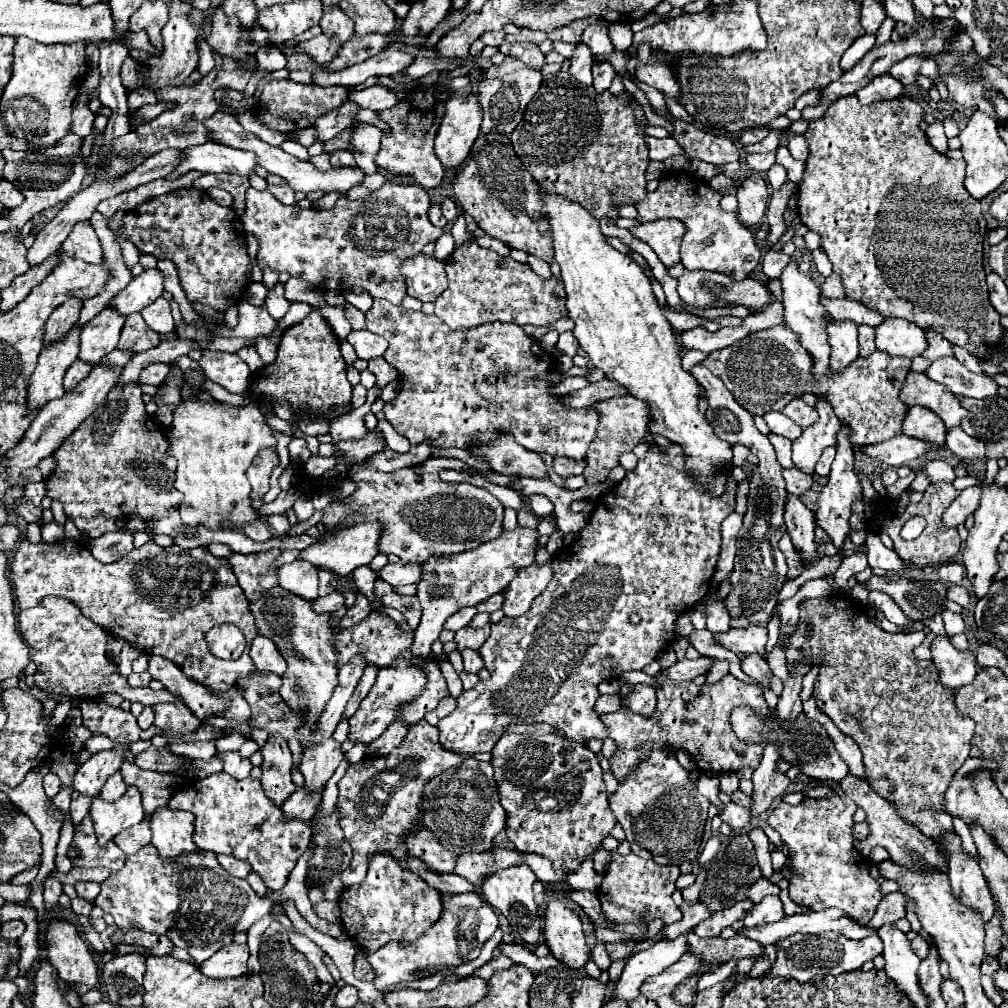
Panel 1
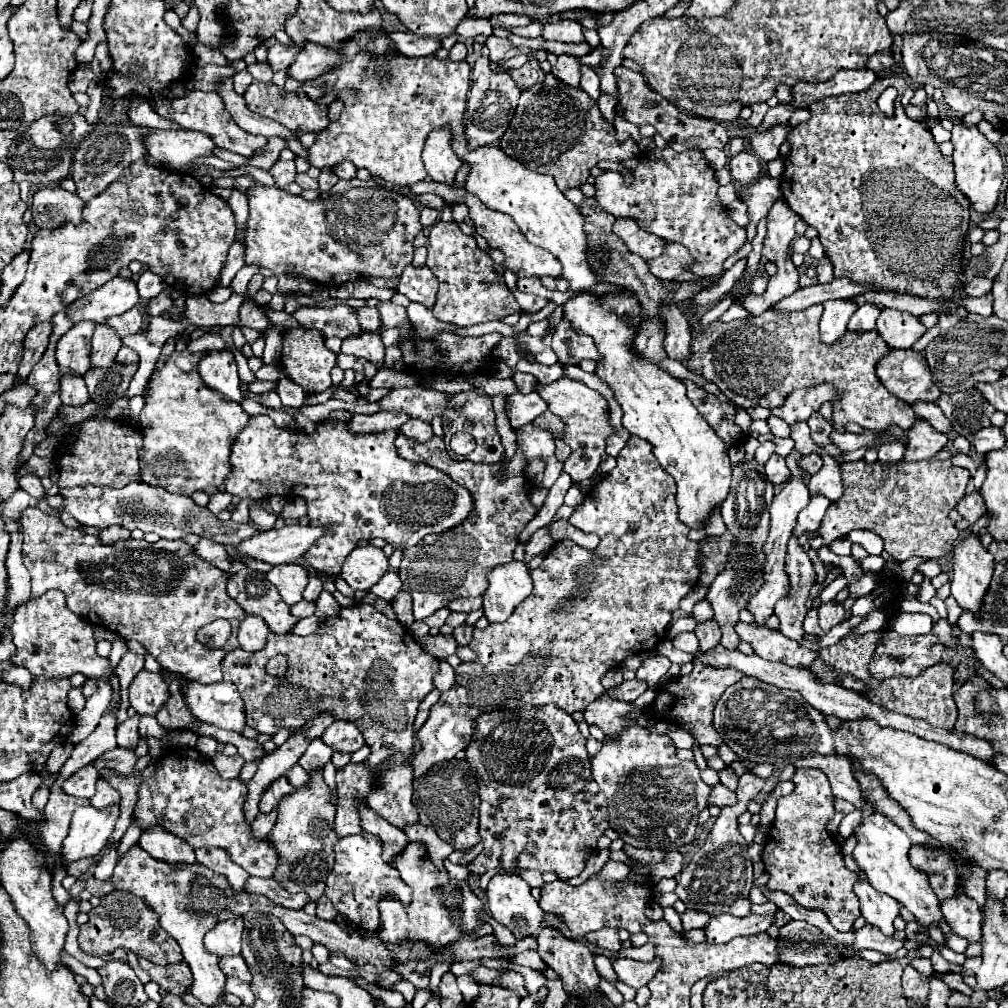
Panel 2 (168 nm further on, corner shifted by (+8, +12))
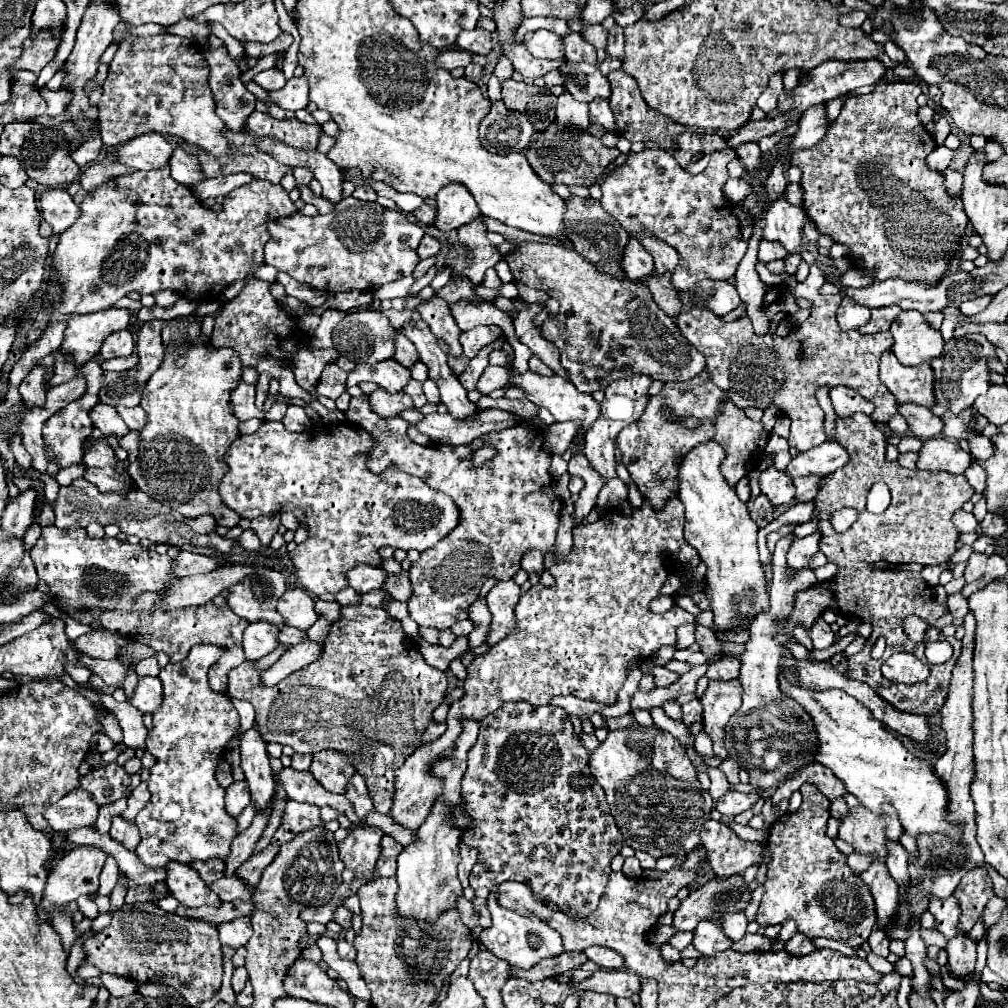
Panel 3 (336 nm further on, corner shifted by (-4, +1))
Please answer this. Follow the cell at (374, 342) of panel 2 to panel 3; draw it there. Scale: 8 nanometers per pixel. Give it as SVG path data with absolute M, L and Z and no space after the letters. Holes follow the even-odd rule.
M386 359L382 363L358 363L354 371L348 375L348 387L358 385L362 381L372 381L386 391L402 391L410 379L410 369L402 367L394 359Z

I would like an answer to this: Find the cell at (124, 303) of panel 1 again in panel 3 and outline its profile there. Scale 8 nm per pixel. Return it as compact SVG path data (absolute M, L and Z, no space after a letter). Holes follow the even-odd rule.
M118 307L96 311L84 317L72 317L64 331L62 351L70 353L74 357L76 367L80 367L82 363L98 355L104 339L110 333L118 329L128 329L130 321L132 321L132 311Z

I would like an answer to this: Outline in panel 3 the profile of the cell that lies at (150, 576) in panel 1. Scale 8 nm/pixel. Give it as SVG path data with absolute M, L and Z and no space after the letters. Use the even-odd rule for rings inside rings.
M48 525L42 527L42 535L32 547L30 557L36 565L38 577L50 587L50 593L62 599L60 611L80 623L90 623L94 615L86 615L78 611L78 607L102 607L98 619L102 619L104 629L122 633L154 651L164 651L170 657L170 663L182 663L190 647L198 643L226 647L228 651L208 671L210 689L216 693L226 693L228 671L246 661L242 651L242 633L248 627L248 621L234 615L222 595L202 607L184 607L178 611L162 611L162 607L154 607L154 611L130 611L138 595L148 591L166 591L166 587L170 587L174 573L172 557L168 555L158 555L154 549L130 545L124 539L92 539L82 527L58 529L56 525Z

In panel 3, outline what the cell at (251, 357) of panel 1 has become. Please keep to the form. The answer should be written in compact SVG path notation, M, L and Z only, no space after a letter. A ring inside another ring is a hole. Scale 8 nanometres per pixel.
M262 373L259 375L255 398L255 405L259 409L263 408L264 402L266 401L269 381L270 378L266 374Z

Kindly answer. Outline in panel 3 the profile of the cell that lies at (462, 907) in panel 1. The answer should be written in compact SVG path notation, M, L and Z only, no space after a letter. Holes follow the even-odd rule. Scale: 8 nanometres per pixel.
M466 721L464 731L456 741L456 753L454 757L440 759L434 763L432 771L434 775L444 779L444 793L436 799L430 815L426 821L418 827L418 839L416 843L404 847L404 851L398 855L398 895L396 895L396 909L402 917L412 917L418 921L434 921L442 911L450 911L456 907L456 901L462 897L462 885L456 875L456 867L460 863L458 853L458 839L460 831L450 827L446 819L450 817L452 807L460 805L460 779L466 773L466 753L474 745L478 737L478 721Z

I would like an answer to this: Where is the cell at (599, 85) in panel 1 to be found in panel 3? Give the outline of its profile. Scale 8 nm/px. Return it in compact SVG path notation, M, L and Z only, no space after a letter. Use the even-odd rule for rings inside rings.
M592 99L590 101L590 123L600 123L608 131L616 131L614 113L610 111L610 103L606 99Z

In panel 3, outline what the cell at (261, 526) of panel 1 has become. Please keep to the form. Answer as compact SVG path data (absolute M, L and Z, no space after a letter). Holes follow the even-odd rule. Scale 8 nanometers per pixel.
M246 529L242 535L240 535L240 541L242 541L242 547L246 551L258 551L260 549L260 539L258 535L252 531L252 529Z

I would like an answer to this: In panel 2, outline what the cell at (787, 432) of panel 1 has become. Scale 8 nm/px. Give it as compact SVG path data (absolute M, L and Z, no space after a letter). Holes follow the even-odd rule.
M770 416L766 422L768 422L768 426L770 426L770 432L772 432L776 438L788 438L788 436L790 436L790 428L788 428L788 424L786 424L784 420L780 420L780 418L776 418L776 416Z

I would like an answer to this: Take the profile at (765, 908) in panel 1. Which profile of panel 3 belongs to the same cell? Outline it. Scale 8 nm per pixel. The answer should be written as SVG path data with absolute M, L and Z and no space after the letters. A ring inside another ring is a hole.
M730 913L730 915L722 917L722 929L734 941L736 941L736 937L746 935L746 927L748 927L748 919L744 913Z

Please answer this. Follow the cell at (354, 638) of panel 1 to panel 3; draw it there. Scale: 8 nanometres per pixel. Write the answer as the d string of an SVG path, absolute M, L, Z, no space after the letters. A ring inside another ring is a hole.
M384 589L362 595L360 605L342 607L340 621L332 623L332 629L324 641L318 661L290 673L274 687L260 685L260 673L254 661L244 661L228 675L228 695L234 699L250 701L256 709L256 725L264 741L276 741L290 745L296 753L318 753L322 749L344 751L352 757L356 771L364 777L374 809L390 815L390 803L394 801L394 771L412 755L420 743L426 727L432 723L434 709L444 701L448 691L448 677L444 671L430 667L416 643L402 631L400 621L392 619L384 609Z

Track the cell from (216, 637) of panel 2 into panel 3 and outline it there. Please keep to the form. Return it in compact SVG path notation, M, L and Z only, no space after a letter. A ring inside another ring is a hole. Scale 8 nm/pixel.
M198 645L182 663L168 663L158 675L164 685L164 701L154 713L154 729L146 739L146 749L158 761L148 779L152 799L136 815L142 837L136 853L148 867L164 867L168 861L224 861L238 833L238 821L226 815L226 793L216 779L218 755L238 729L238 713L232 701L214 693L206 681L206 673L218 657L222 657L222 647Z

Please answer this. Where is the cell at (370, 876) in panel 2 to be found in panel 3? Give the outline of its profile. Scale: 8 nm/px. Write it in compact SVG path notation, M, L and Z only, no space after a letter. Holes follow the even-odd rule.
M354 827L352 833L340 843L340 859L342 863L346 865L346 869L354 871L354 875L358 879L366 879L366 883L372 883L376 875L376 863L380 859L380 853L382 853L382 847L380 847L380 839L382 839L382 829L378 827Z

